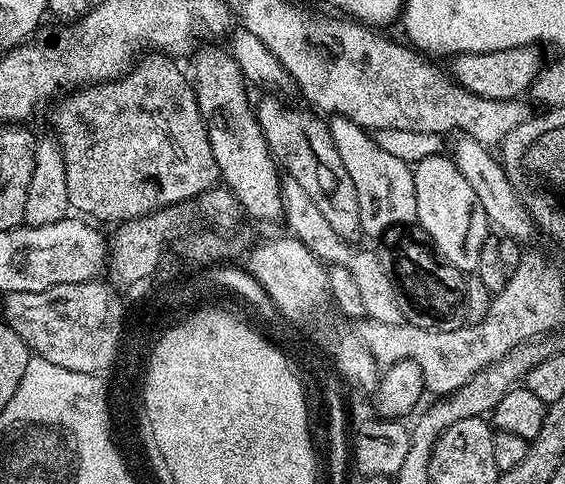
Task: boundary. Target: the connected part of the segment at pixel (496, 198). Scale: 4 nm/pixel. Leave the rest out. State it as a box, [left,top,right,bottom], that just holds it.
[452,135,536,242]

